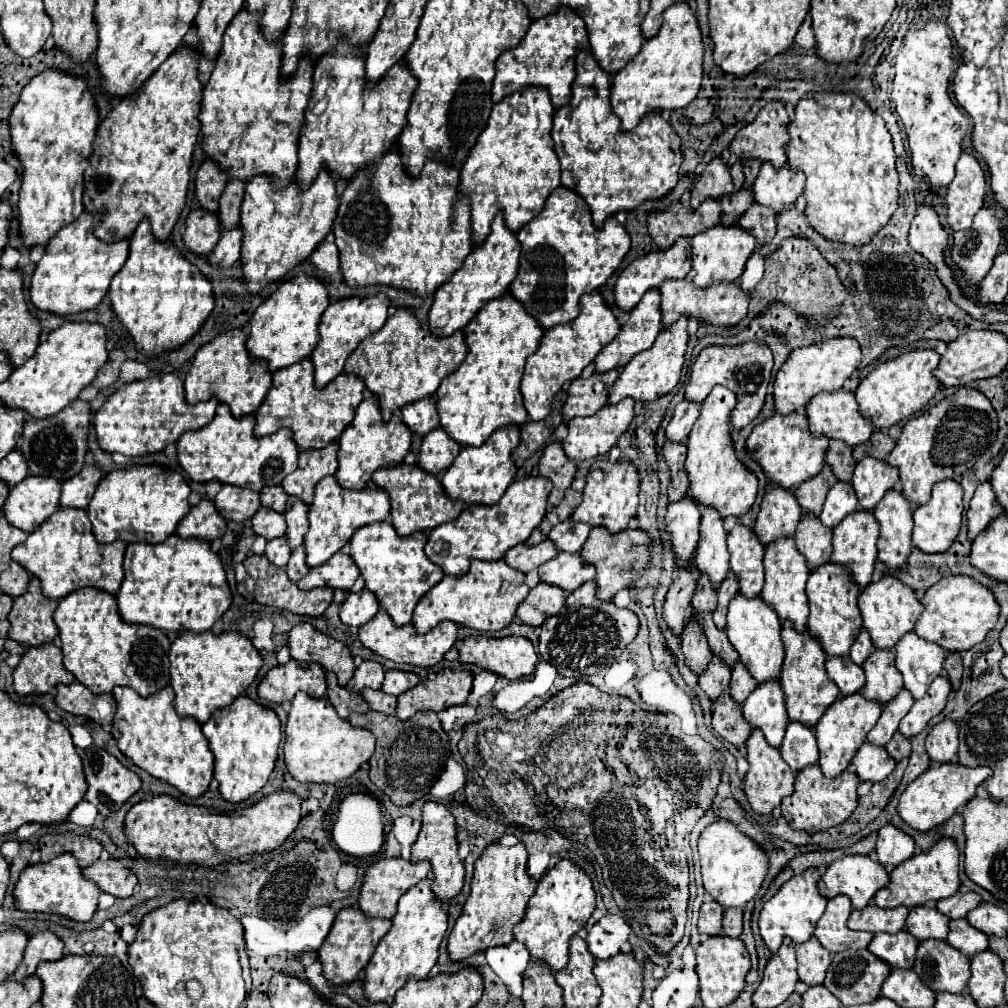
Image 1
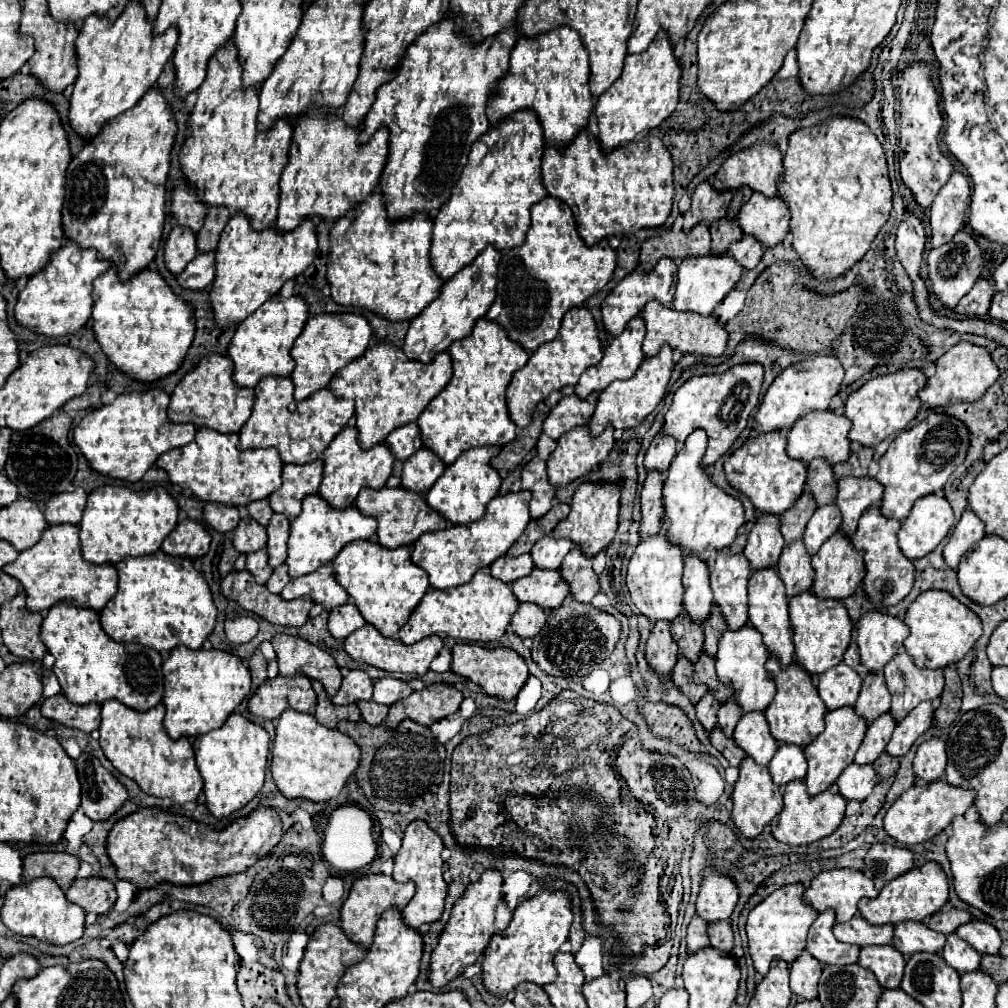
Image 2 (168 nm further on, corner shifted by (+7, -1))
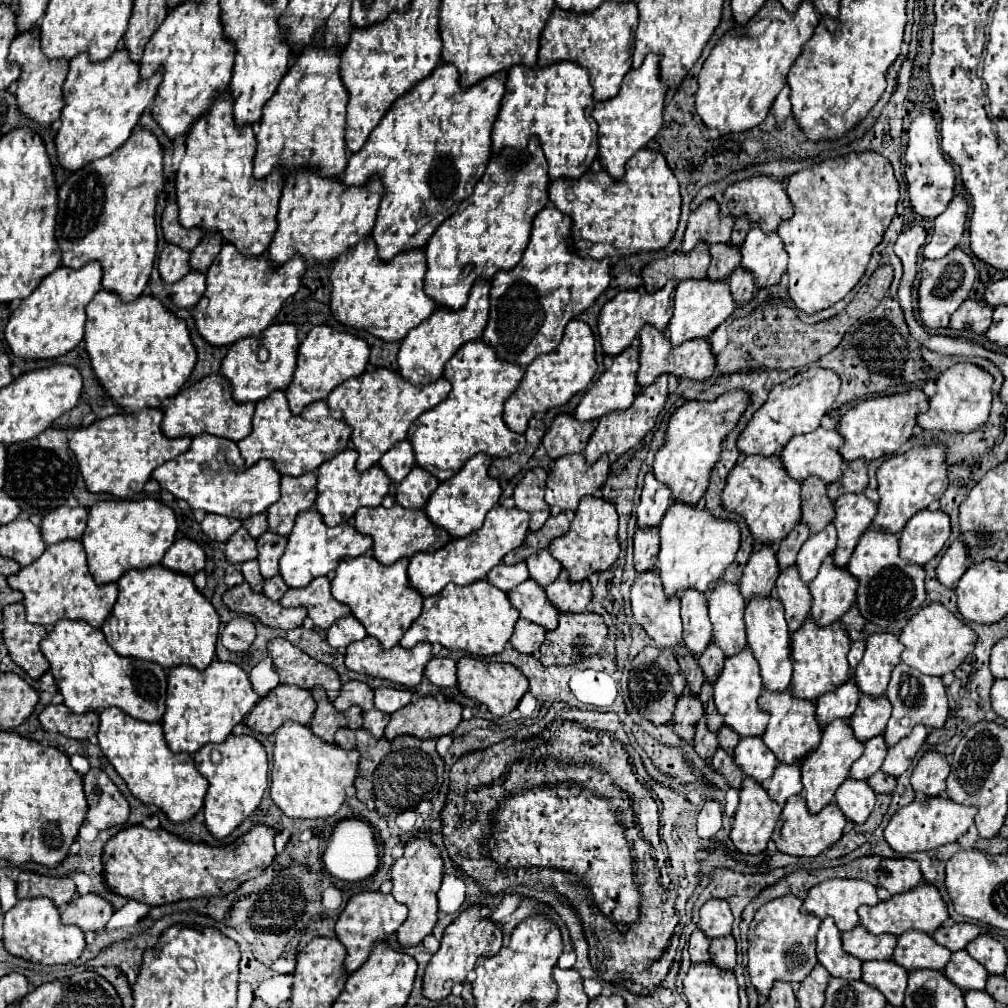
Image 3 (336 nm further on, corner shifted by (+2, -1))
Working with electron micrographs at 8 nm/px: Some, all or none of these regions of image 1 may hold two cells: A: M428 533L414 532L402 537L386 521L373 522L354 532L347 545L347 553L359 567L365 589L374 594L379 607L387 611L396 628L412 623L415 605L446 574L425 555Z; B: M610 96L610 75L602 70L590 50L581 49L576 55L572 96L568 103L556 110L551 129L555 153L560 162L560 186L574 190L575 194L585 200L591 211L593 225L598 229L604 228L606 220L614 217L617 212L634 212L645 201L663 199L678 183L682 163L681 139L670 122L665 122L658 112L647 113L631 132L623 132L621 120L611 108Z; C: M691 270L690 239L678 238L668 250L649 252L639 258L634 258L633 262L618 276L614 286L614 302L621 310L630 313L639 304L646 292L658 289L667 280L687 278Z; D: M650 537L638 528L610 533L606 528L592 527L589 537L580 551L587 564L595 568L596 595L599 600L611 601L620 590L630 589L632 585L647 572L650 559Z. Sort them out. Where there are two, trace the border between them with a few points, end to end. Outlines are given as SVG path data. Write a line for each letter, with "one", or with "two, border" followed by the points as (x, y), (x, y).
A: one
B: one
C: one
D: one

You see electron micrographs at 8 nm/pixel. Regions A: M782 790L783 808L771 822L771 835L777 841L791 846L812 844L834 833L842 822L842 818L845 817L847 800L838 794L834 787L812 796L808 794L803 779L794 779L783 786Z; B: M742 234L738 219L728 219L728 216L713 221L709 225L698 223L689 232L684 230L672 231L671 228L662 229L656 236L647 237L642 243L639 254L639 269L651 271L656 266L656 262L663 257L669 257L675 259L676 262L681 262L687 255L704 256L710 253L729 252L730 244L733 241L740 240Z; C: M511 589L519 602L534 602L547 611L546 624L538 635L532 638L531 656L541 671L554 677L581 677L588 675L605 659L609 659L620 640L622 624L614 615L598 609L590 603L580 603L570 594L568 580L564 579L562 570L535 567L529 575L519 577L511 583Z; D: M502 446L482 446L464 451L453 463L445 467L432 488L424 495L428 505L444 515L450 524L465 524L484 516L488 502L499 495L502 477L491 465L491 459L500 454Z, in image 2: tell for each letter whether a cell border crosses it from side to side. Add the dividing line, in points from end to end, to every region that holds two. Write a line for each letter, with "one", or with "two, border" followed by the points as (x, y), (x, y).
A: one
B: two, border (708, 225), (710, 239), (711, 252)
C: two, border (569, 593), (561, 603), (547, 611)
D: one

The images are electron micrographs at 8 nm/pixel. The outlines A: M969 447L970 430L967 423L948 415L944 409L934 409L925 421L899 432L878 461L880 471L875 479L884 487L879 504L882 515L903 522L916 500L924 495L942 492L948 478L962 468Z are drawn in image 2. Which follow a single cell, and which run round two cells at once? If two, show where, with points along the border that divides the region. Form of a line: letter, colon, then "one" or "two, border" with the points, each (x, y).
A: one

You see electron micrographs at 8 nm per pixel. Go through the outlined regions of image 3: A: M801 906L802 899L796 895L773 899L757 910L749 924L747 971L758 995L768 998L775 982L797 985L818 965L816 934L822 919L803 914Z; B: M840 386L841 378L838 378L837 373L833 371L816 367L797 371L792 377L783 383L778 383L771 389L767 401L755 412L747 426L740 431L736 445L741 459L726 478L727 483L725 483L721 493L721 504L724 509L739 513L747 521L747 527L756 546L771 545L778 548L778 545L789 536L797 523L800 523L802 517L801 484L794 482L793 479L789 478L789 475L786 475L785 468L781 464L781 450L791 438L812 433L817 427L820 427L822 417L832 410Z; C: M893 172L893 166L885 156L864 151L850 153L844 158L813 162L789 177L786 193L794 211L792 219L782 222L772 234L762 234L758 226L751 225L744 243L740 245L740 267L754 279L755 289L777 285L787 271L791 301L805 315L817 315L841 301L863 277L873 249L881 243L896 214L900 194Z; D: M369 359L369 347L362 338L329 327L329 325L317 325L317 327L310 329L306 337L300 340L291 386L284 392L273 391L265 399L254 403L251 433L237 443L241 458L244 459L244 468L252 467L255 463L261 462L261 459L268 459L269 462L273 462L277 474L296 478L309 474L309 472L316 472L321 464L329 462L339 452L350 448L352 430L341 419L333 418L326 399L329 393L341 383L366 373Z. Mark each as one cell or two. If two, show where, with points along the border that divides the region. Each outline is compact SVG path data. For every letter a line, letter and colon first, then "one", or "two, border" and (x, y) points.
A: one
B: two, border (779, 456), (763, 457), (760, 454), (748, 454), (741, 457)
C: two, border (776, 231), (787, 256), (786, 270)
D: two, border (284, 392), (288, 408), (296, 415), (300, 414), (314, 400), (325, 400)

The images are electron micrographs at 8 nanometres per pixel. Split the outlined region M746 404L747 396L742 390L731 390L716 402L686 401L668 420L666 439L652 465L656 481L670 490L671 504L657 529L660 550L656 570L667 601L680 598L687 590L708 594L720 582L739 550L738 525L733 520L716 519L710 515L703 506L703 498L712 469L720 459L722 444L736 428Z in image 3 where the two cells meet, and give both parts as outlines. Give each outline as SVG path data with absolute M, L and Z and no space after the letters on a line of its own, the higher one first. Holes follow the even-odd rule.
M731 390L721 395L716 402L686 401L672 412L668 420L666 439L655 455L653 476L662 486L670 490L670 502L696 506L703 503L704 493L709 486L713 467L720 459L722 444L737 420L745 412L747 396L742 390Z
M671 503L657 529L660 550L656 570L667 601L680 598L687 590L708 594L720 582L727 567L734 562L740 547L740 528L733 520L716 519L709 513L703 503L696 506Z

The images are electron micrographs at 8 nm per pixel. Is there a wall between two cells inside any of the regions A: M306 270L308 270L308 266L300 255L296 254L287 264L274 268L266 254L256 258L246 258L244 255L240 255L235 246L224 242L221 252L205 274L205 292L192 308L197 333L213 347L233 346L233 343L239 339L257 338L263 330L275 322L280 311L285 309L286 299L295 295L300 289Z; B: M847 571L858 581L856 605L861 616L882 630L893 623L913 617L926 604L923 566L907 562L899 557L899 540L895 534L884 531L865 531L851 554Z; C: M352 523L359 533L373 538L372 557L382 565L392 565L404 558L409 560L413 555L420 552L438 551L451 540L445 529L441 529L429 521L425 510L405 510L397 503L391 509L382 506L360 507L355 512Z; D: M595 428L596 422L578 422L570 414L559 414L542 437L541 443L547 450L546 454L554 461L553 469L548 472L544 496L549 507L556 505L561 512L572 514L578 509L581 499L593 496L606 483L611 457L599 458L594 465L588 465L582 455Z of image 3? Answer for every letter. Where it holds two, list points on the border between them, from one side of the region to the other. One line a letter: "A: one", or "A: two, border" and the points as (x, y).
A: one
B: one
C: one
D: two, border (581, 454), (567, 454), (564, 457), (553, 460)

